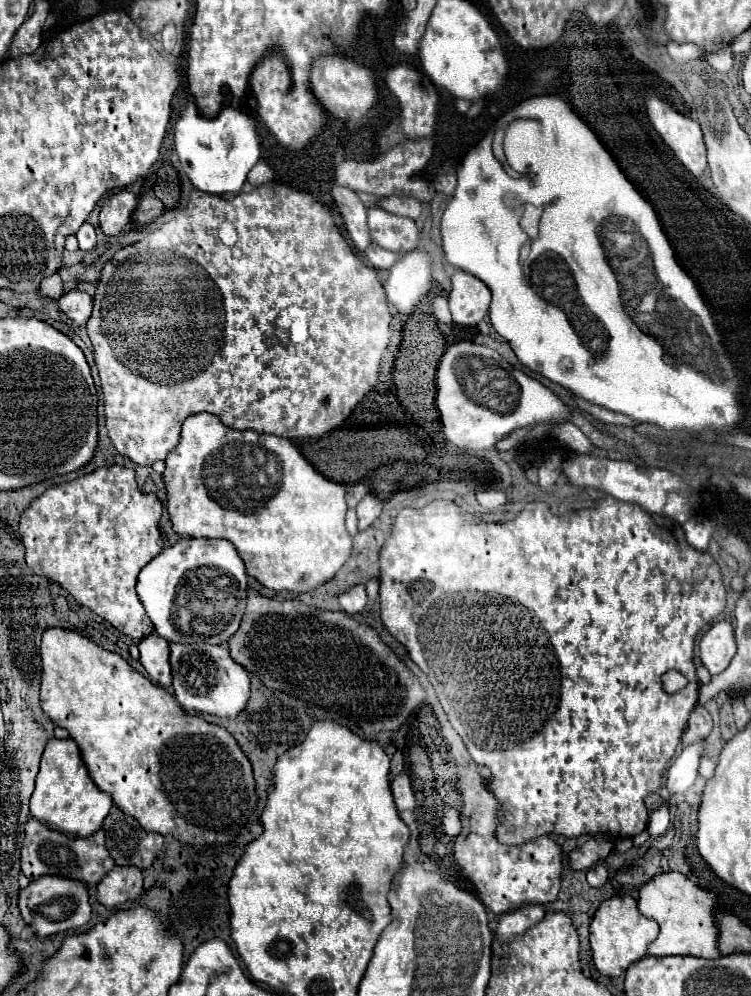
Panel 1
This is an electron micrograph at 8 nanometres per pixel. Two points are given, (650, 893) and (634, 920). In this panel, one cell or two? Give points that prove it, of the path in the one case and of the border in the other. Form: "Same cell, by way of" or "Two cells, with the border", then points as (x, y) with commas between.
Two cells, with the border (637, 898), (639, 910), (643, 913), (643, 916), (656, 920), (660, 928), (658, 938), (654, 942), (651, 942), (651, 944), (649, 944), (647, 955)

